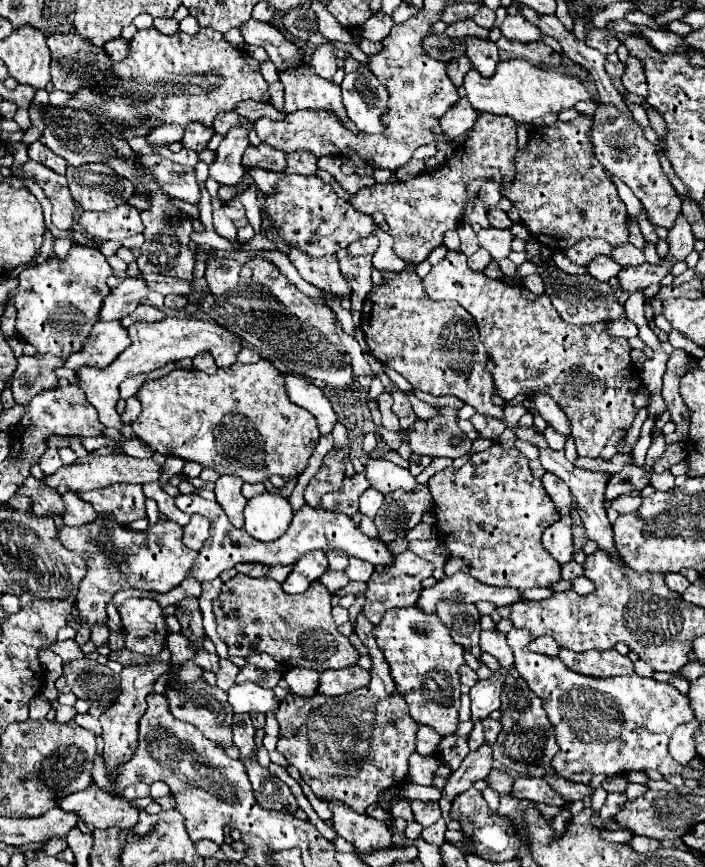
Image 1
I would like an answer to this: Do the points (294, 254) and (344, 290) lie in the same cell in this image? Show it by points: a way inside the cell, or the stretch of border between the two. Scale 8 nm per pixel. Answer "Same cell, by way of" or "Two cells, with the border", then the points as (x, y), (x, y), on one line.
Same cell, by way of (312, 277), (337, 285)

